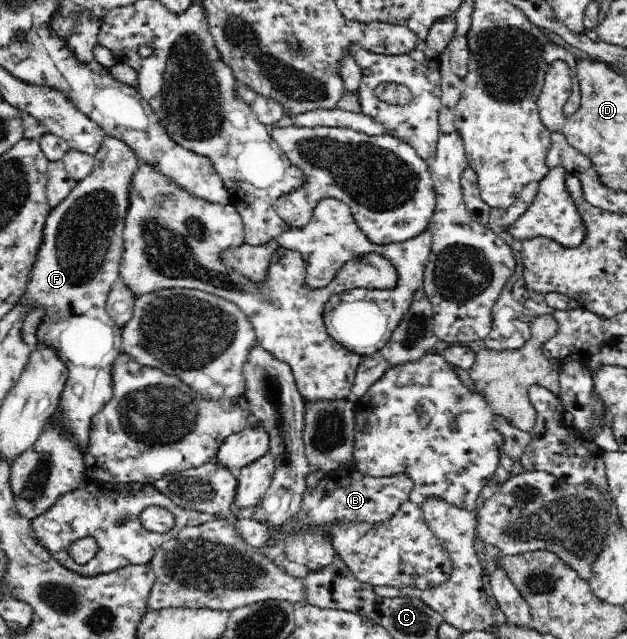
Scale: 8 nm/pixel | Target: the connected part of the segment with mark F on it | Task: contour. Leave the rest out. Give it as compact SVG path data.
M106 132L94 158L91 175L78 181L67 199L49 214L46 242L39 250L30 285L21 299L25 302L33 298L39 306L51 308L38 339L51 340L70 366L70 381L60 404L66 406L83 452L91 417L111 399L111 365L122 352L119 327L113 325L105 308L110 287L120 280L126 250L126 217L135 195L135 178L142 166L129 143Z

